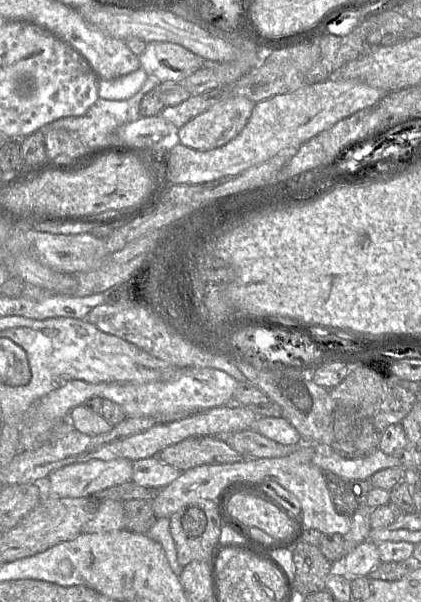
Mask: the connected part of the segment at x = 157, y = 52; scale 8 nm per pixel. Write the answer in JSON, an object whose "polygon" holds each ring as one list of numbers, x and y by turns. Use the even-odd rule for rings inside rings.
{"polygon":[[146,42,140,67,160,82,179,82,203,66,204,59,171,42]]}

